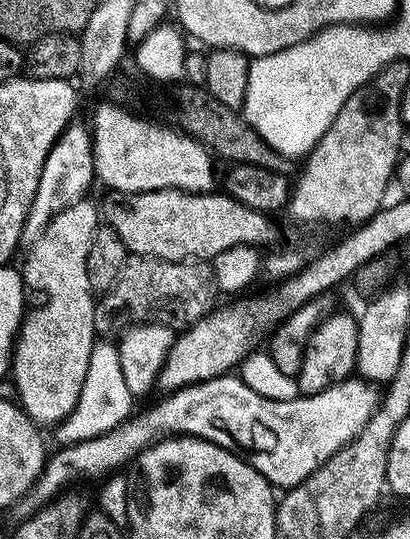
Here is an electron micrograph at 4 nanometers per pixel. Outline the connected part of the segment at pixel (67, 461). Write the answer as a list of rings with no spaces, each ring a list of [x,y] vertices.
[[[230,373],[211,381],[184,387],[166,394],[162,399],[165,399],[162,403],[157,403],[146,411],[138,410],[120,426],[111,428],[109,432],[94,439],[69,446],[58,446],[57,452],[54,455],[52,452],[46,458],[45,468],[33,482],[32,489],[19,500],[19,507],[22,507],[25,513],[40,511],[45,504],[53,502],[66,489],[72,488],[69,487],[72,483],[77,483],[80,479],[104,480],[120,472],[124,463],[132,464],[137,456],[153,443],[178,435],[191,435],[195,439],[205,439],[208,443],[214,443],[228,451],[240,452],[245,462],[250,463],[274,488],[298,487],[304,479],[311,477],[313,471],[321,468],[332,455],[342,451],[365,428],[370,417],[377,412],[379,391],[372,382],[360,377],[350,377],[342,383],[323,389],[323,393],[301,395],[291,401],[271,401],[267,397],[259,397],[255,389],[247,389],[240,377]]]

